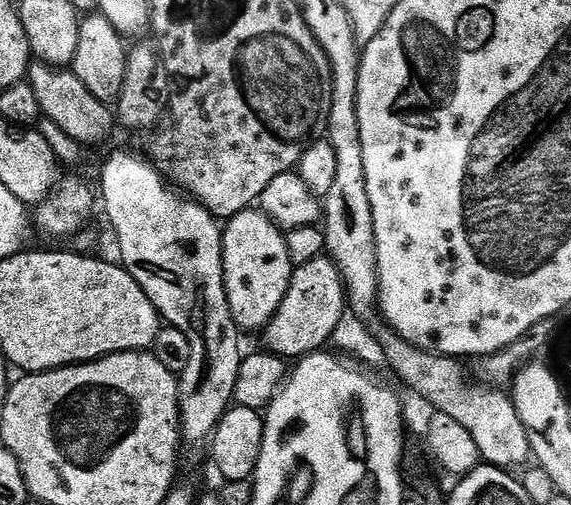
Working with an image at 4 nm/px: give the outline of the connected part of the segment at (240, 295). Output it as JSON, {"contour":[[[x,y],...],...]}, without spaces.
{"contour":[[[261,209],[241,211],[232,217],[222,233],[222,280],[226,286],[226,300],[234,323],[243,332],[261,332],[270,319],[278,312],[284,297],[290,288],[290,279],[294,275],[294,266],[288,257],[288,245],[281,227],[271,221],[269,215]]]}

